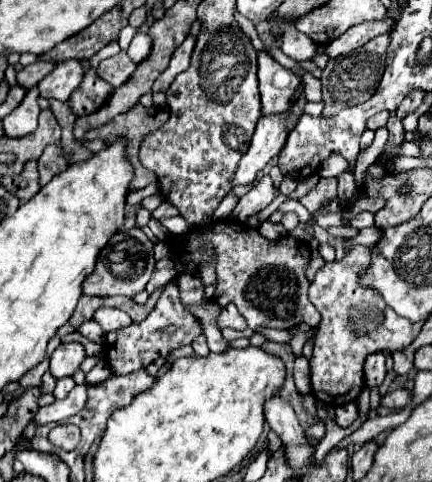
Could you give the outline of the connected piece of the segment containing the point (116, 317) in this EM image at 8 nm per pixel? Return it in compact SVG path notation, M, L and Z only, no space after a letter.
M102 307L94 313L94 319L100 323L100 327L108 333L108 331L118 331L122 327L128 327L132 325L132 319L120 311L120 309L108 309L108 307Z

